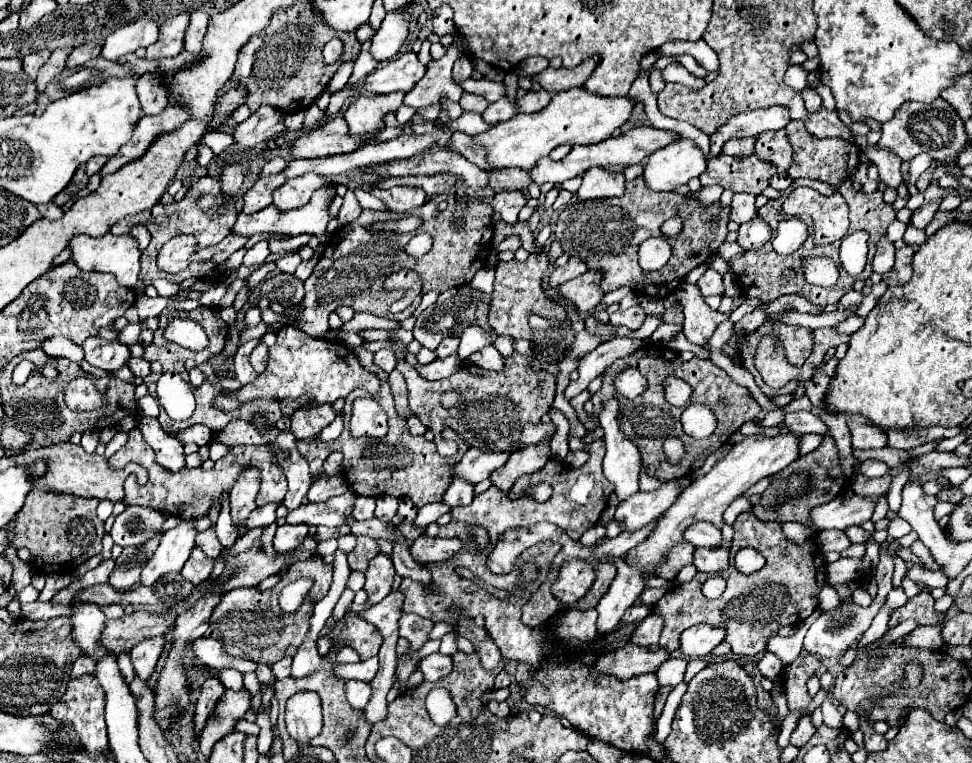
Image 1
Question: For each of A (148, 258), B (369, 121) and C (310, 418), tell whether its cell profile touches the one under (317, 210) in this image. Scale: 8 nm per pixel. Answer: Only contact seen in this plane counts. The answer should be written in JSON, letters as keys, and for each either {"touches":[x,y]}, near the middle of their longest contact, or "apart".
{"A":{"touches":[233,224]},"B":"apart","C":"apart"}

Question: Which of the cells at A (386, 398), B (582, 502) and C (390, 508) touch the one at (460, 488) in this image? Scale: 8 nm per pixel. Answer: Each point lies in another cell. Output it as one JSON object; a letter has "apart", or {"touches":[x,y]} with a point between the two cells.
{"A":{"touches":[445,489]},"B":{"touches":[464,505]},"C":"apart"}

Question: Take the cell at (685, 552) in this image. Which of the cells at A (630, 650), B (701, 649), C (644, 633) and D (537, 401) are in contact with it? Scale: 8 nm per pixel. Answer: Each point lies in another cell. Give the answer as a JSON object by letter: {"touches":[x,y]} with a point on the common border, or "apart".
{"A":"apart","B":"apart","C":"apart","D":"apart"}

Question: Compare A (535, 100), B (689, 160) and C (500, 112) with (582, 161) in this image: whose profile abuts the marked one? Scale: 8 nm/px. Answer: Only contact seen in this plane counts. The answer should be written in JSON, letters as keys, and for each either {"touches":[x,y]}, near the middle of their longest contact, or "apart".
{"A":"apart","B":{"touches":[660,148]},"C":"apart"}

